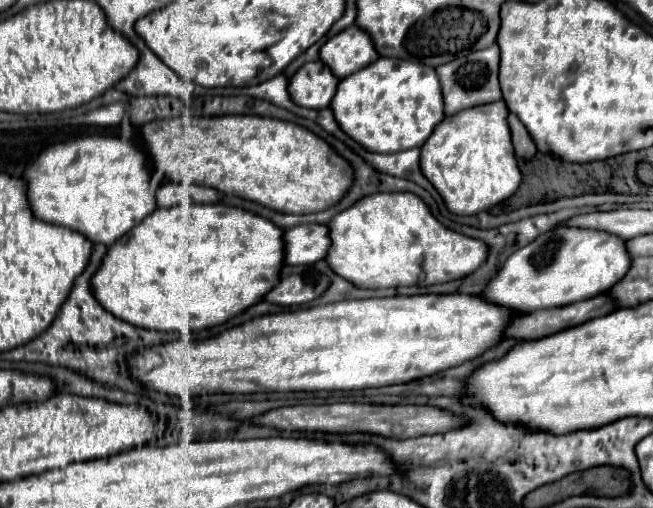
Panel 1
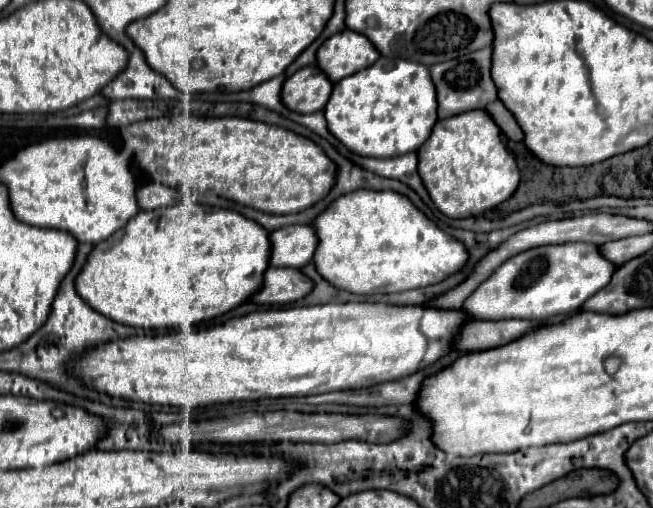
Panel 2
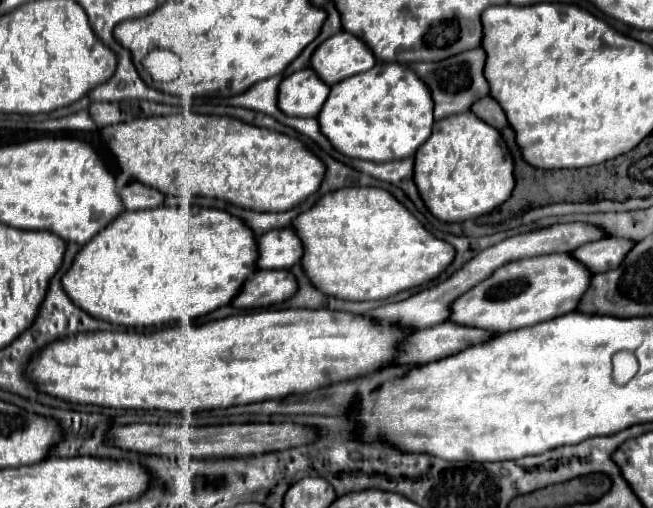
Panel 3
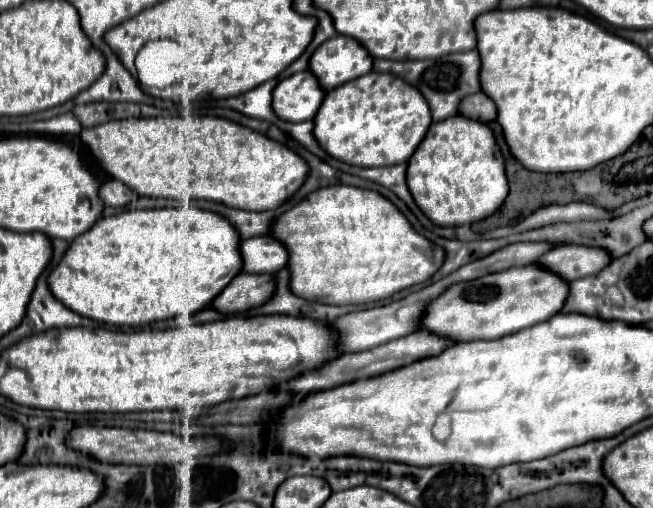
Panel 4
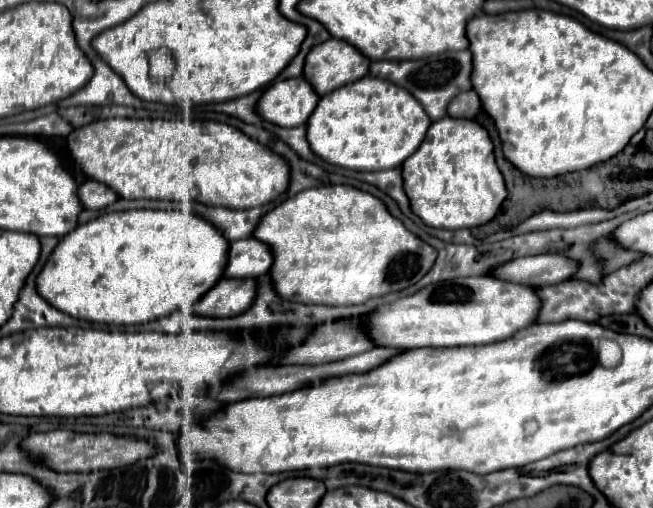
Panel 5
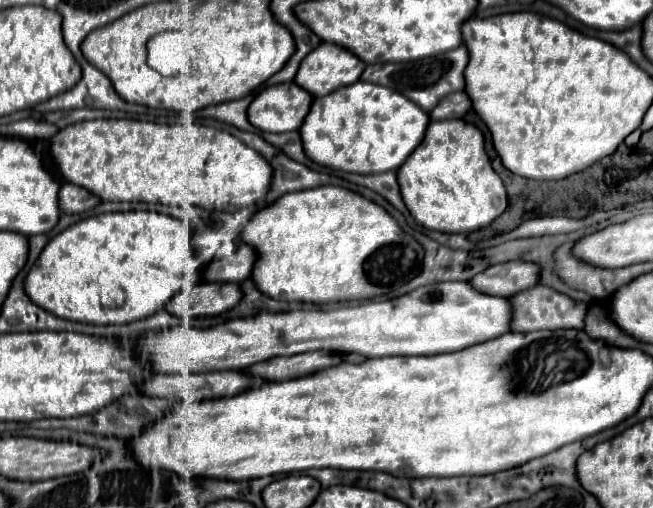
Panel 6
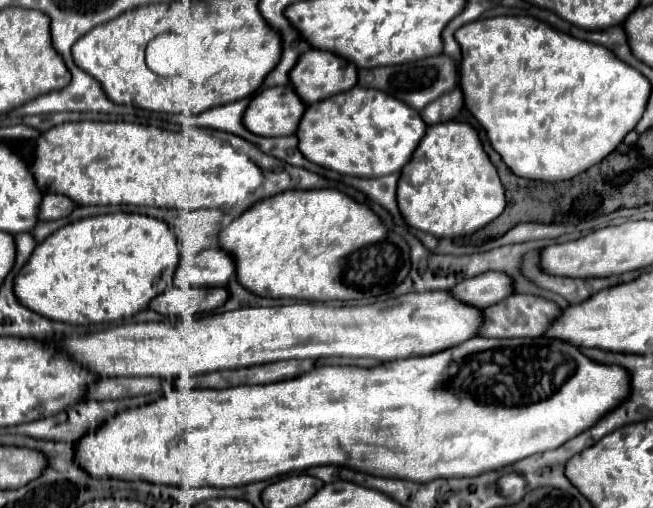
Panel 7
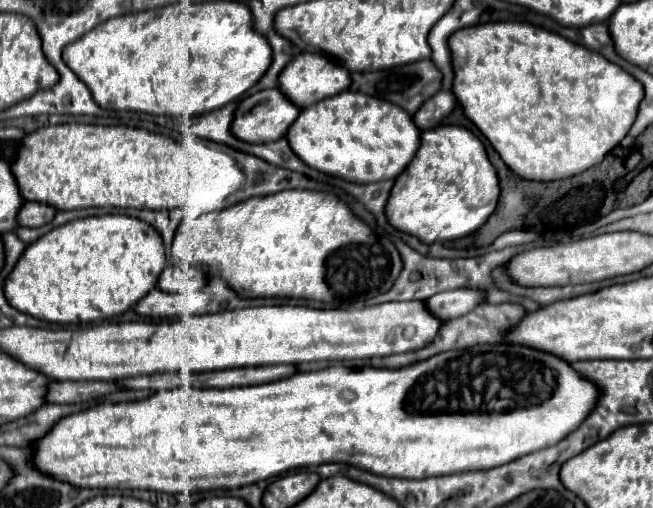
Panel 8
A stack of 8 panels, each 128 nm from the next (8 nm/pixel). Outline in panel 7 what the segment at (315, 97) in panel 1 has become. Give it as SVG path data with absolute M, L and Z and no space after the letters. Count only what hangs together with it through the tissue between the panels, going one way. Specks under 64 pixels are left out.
M292 86L264 88L248 104L244 126L256 136L290 136L306 106Z

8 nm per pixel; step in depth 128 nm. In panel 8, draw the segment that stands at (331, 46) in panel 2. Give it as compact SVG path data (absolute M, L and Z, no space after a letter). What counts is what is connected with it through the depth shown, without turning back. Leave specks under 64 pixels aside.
M302 52L300 56L296 56L296 60L292 60L292 64L286 64L284 72L280 72L278 82L280 82L280 92L284 92L284 96L288 96L288 100L296 104L296 108L306 108L328 96L344 92L350 86L350 72L344 66L330 60L328 56Z

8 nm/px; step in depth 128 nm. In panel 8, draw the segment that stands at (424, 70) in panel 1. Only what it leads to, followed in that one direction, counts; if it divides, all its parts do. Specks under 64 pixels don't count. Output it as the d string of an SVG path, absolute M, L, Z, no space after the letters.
M344 90L300 110L300 116L288 128L286 140L306 166L334 178L368 184L394 180L408 166L420 144L420 130L400 106L362 92Z

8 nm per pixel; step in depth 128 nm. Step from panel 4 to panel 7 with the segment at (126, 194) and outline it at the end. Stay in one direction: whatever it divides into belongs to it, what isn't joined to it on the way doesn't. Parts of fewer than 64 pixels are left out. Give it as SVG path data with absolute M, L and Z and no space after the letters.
M44 194L40 202L40 220L58 220L68 216L76 204L60 194Z

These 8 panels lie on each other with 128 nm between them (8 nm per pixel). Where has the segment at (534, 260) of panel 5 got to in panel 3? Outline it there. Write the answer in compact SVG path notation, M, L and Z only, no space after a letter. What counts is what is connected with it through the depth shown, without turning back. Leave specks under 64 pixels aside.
M600 238L594 240L592 244L584 244L572 250L572 256L576 256L576 260L584 264L584 268L590 268L592 274L600 274L616 268L632 246L634 246L632 240Z

